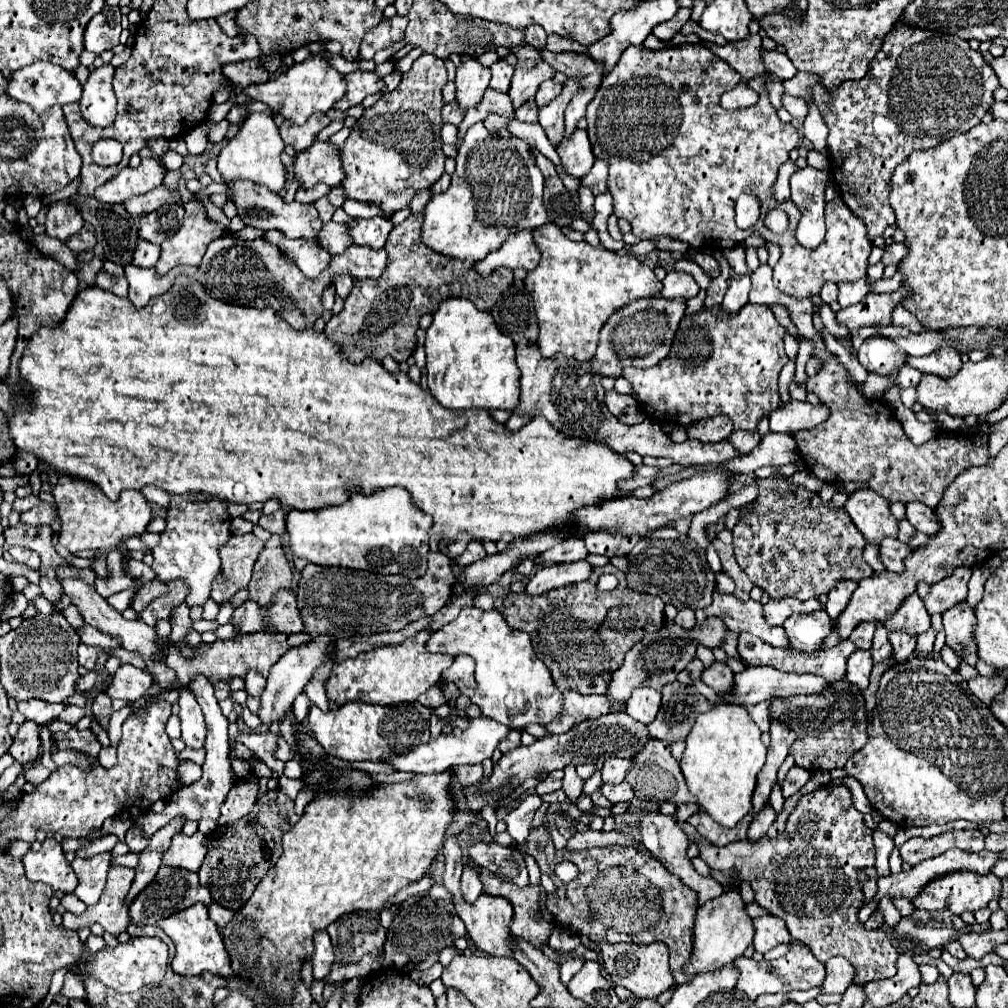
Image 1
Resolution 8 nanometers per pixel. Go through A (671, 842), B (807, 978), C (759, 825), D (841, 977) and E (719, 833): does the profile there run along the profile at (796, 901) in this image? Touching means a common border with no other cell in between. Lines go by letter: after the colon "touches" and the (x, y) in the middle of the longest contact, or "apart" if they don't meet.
A: touches (684, 831)
B: touches (810, 950)
C: touches (756, 840)
D: touches (848, 960)
E: touches (711, 842)

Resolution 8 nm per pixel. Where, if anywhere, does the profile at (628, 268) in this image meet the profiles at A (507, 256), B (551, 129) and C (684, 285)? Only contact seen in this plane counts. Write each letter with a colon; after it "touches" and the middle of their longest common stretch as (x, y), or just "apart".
A: touches (538, 248)
B: apart
C: touches (661, 289)

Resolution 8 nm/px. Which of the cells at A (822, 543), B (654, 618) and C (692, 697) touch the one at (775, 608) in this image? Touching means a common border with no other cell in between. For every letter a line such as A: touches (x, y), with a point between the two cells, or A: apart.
A: touches (794, 598)
B: apart
C: apart

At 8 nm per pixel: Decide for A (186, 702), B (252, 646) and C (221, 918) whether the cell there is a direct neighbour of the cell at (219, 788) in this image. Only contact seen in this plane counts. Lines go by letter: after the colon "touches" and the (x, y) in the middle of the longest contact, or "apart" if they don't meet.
A: touches (202, 712)
B: touches (202, 676)
C: apart

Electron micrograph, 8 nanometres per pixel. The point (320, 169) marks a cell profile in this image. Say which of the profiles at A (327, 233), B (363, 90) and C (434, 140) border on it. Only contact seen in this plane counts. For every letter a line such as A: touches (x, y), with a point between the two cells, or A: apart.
A: apart
B: apart
C: touches (342, 167)

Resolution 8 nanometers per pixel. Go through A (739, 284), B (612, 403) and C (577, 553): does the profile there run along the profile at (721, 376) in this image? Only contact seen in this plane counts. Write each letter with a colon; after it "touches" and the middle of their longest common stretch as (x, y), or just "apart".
A: touches (735, 312)
B: touches (640, 405)
C: apart

